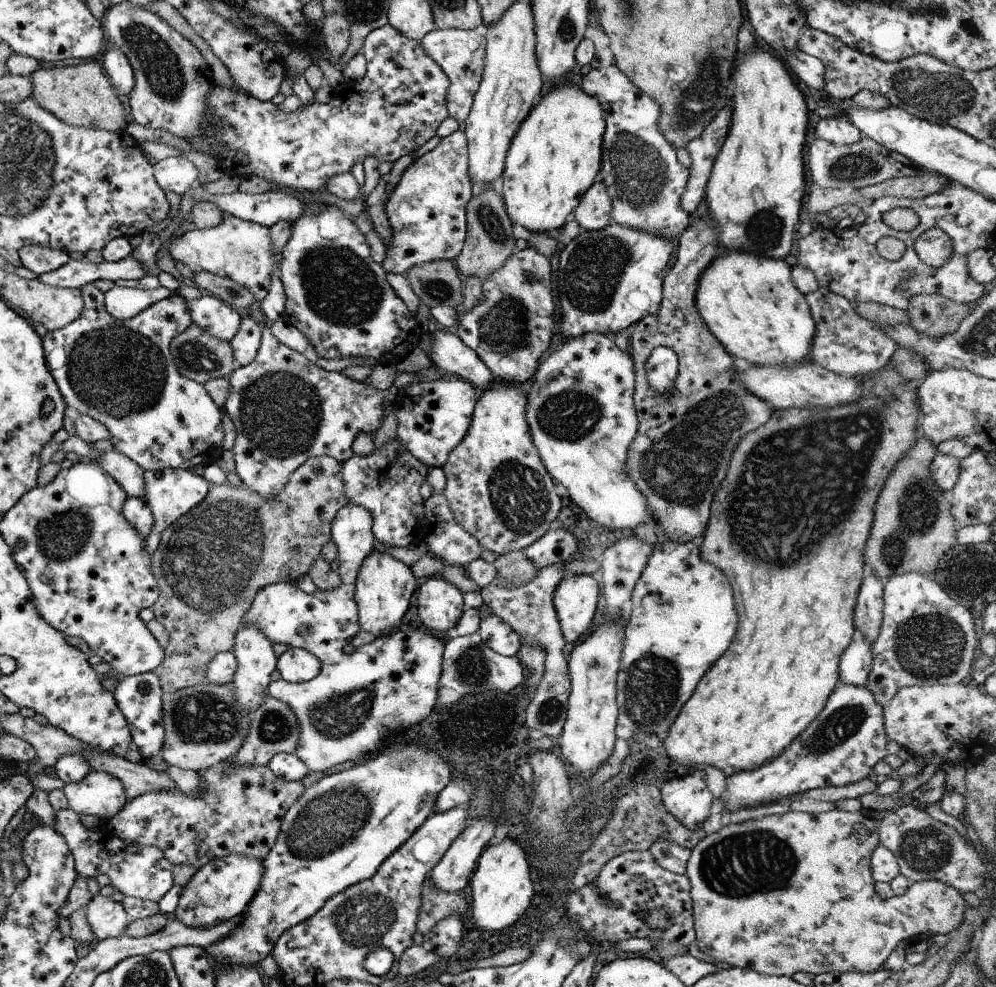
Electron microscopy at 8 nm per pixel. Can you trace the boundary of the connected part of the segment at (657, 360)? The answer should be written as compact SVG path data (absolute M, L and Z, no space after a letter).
M659 346L649 354L644 363L646 380L658 396L668 396L674 390L674 380L678 376L678 356L670 347Z

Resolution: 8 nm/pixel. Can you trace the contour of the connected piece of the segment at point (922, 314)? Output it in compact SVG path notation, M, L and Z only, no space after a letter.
M941 294L914 295L907 314L910 324L924 336L952 334L971 310L968 304L960 304Z

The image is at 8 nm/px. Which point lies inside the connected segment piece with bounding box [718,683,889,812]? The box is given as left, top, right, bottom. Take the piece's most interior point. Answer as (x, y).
(842, 744)

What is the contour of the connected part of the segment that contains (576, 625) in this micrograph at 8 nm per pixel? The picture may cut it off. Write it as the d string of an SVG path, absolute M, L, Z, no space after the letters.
M588 574L565 576L556 587L554 608L566 643L574 644L591 634L600 590L598 581Z

